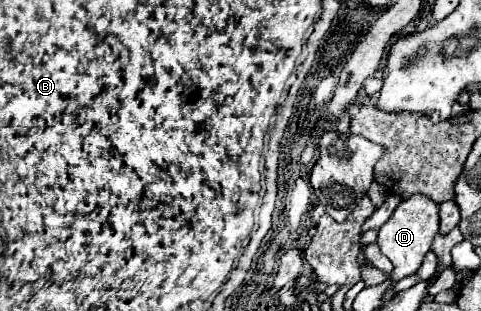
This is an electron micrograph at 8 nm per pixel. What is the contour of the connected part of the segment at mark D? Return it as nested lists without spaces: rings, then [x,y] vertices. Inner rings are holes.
[[[411,195],[409,199],[403,199],[397,209],[393,211],[391,219],[381,225],[377,245],[381,247],[383,255],[387,255],[393,263],[393,273],[391,273],[391,283],[395,285],[407,275],[417,273],[421,267],[425,255],[433,247],[433,239],[439,233],[439,205],[431,201],[427,195]]]

